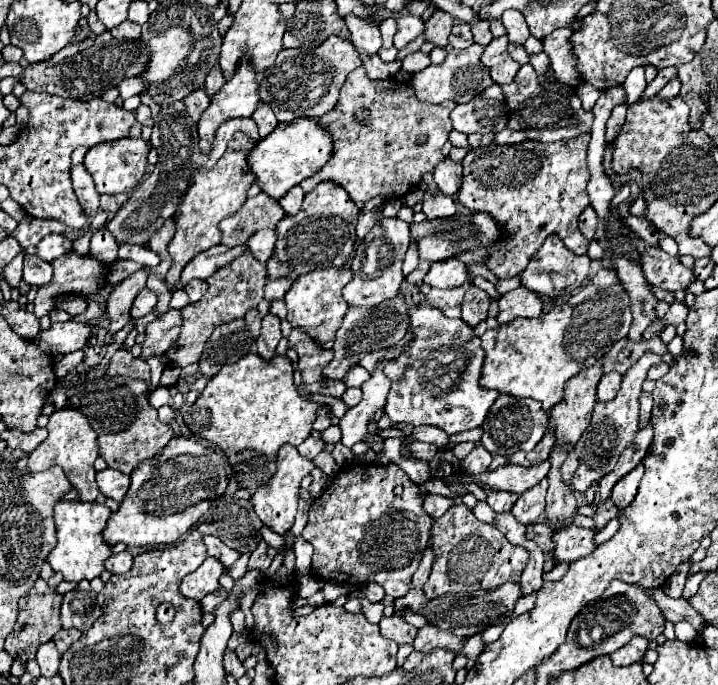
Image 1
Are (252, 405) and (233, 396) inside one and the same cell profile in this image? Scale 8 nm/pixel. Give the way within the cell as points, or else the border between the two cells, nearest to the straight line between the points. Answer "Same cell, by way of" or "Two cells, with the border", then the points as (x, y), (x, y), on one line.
Same cell, by way of (244, 405)

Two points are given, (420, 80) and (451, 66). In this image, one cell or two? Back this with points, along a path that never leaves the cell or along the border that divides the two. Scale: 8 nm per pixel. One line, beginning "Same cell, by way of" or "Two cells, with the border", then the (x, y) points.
Same cell, by way of (436, 78)

